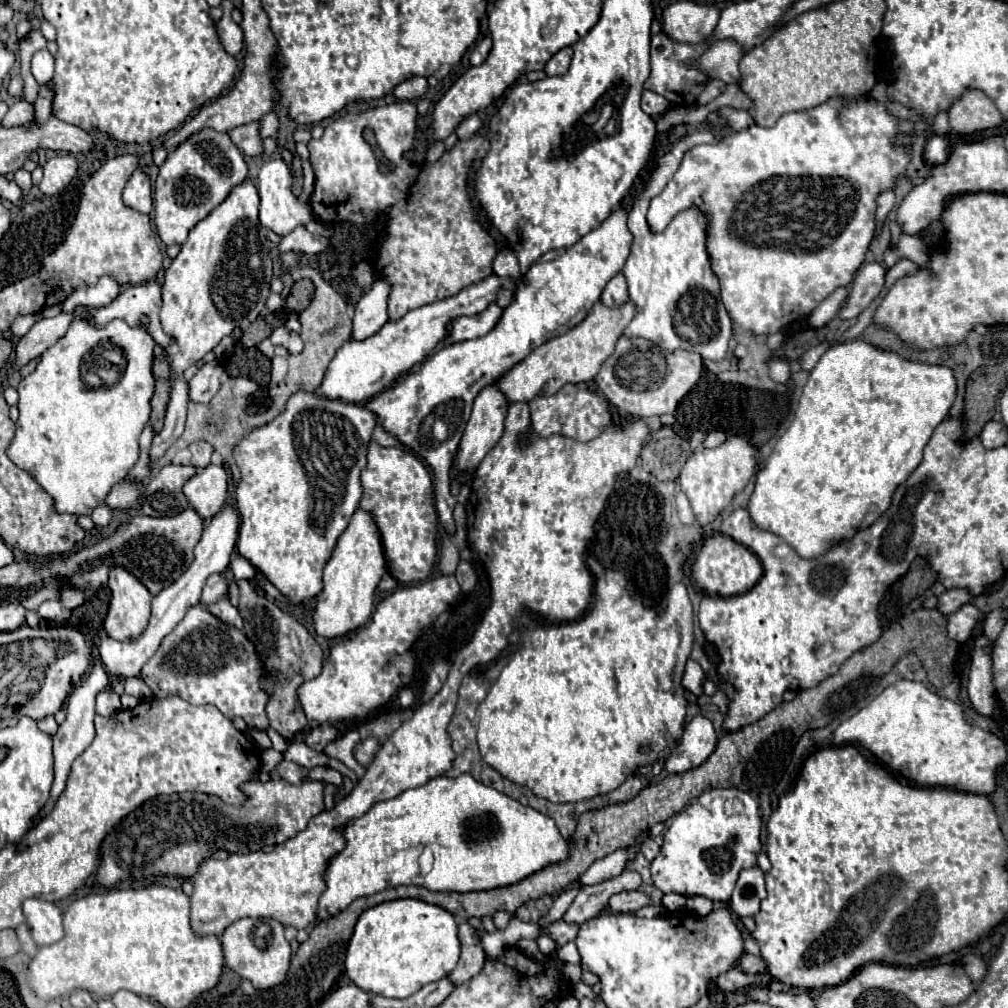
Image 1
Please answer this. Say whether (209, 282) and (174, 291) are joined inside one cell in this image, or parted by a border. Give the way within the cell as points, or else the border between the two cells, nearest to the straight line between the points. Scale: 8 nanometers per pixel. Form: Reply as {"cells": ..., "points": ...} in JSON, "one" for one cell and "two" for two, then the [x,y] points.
{"cells":"one","points":[[191,276]]}

